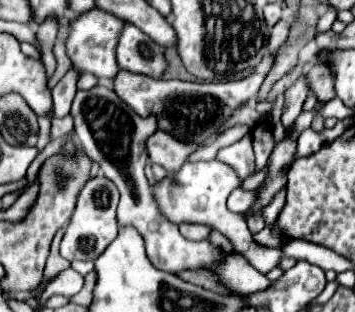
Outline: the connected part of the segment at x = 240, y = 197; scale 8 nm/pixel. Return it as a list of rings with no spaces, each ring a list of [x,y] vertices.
[[[237,188],[229,200],[227,200],[227,208],[235,214],[243,214],[247,210],[249,204],[253,204],[253,196],[255,196],[255,190],[253,192],[245,192],[243,188]]]

